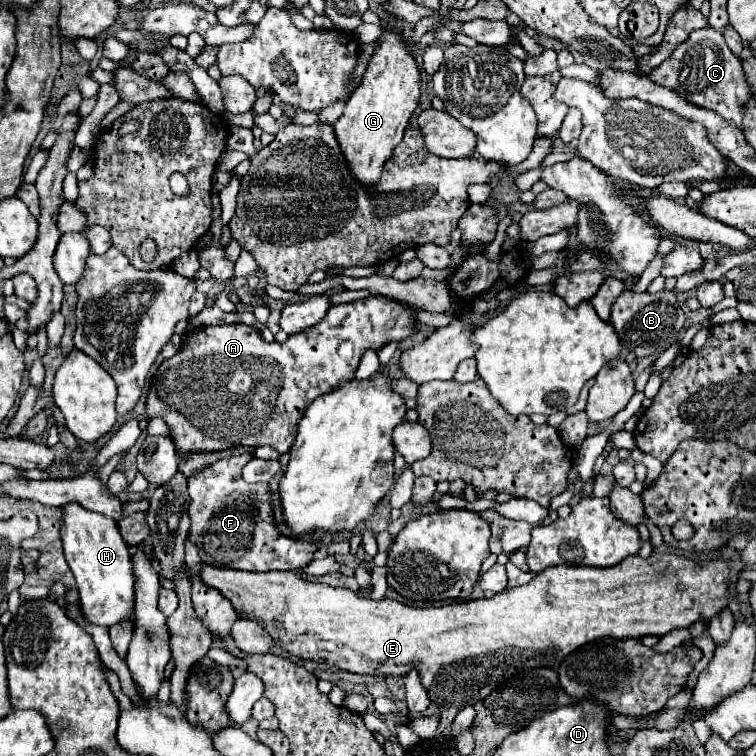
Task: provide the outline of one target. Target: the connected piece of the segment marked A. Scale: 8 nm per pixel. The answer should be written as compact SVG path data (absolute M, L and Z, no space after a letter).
M369 296L365 300L331 306L319 324L291 334L285 344L265 342L257 328L241 322L189 330L183 336L183 348L173 358L165 358L153 376L147 394L147 416L163 418L169 424L179 456L191 456L191 452L221 452L239 446L271 446L283 454L295 442L297 422L307 406L341 380L351 380L367 348L379 350L391 340L399 342L411 336L413 314L415 310L399 302Z

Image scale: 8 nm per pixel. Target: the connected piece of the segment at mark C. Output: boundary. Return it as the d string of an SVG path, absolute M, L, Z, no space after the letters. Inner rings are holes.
M711 26L691 32L687 42L677 46L675 52L663 64L659 64L647 74L647 78L655 84L679 92L687 102L699 108L713 110L725 120L733 122L737 128L743 128L743 112L745 112L745 102L751 98L751 88L741 70L741 60L733 56L733 52L727 48L723 34L715 32ZM693 62L695 62L695 92L687 92L687 88L679 82L679 74L685 66L691 68Z

